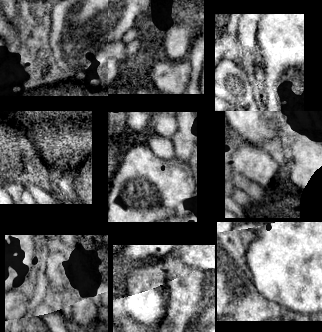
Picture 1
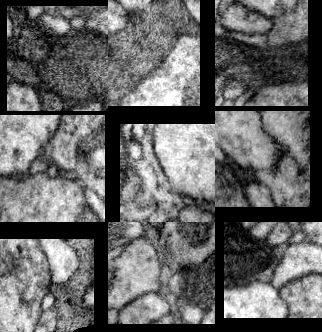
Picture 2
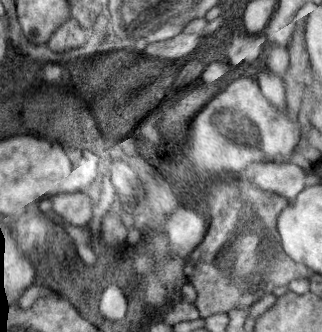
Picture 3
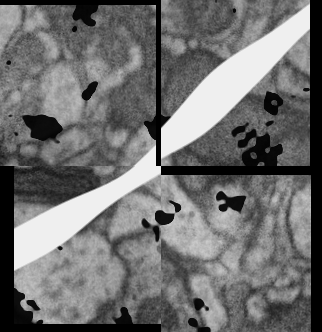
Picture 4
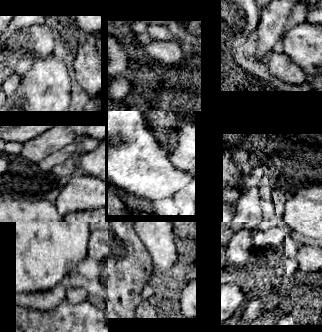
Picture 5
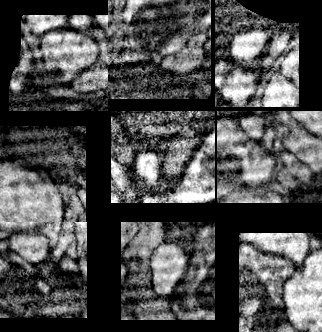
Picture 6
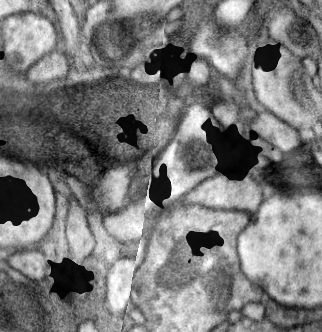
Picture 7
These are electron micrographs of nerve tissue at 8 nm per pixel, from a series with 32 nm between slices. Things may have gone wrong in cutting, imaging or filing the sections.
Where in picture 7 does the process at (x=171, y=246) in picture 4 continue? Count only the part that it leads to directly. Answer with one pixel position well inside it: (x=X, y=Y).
(x=200, y=149)

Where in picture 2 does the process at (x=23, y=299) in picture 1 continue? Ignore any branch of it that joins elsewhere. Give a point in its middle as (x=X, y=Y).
(x=191, y=221)

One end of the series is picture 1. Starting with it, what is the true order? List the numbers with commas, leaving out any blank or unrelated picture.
1, 3, 6, 7, 5, 4, 2

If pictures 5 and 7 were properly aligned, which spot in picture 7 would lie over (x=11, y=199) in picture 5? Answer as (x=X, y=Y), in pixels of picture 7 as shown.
(x=311, y=194)

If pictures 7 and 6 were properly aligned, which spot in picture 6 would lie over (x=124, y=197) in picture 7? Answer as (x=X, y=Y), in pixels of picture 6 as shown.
(x=159, y=177)

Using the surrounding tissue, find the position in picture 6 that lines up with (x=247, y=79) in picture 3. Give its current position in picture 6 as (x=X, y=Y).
(x=227, y=117)

